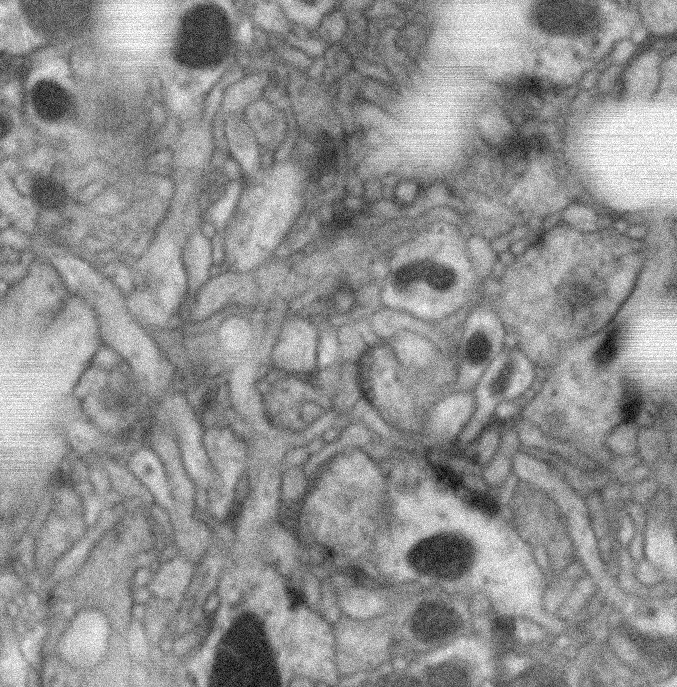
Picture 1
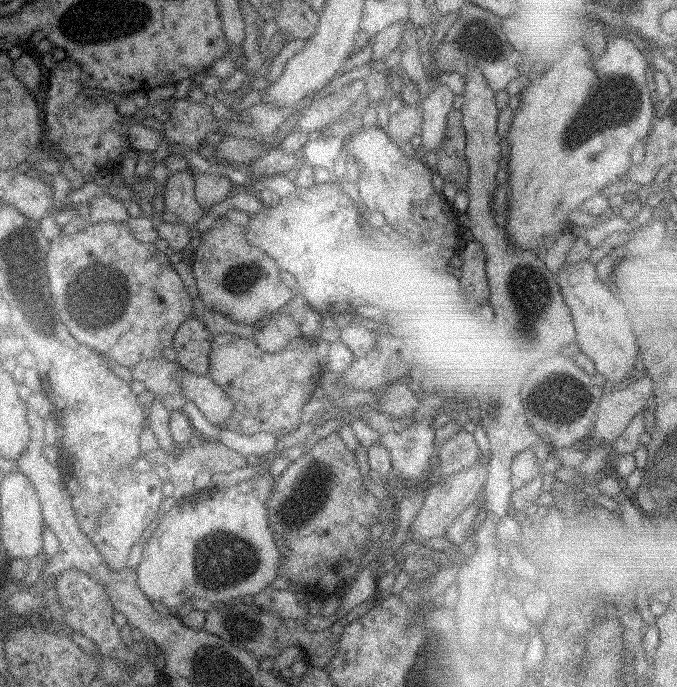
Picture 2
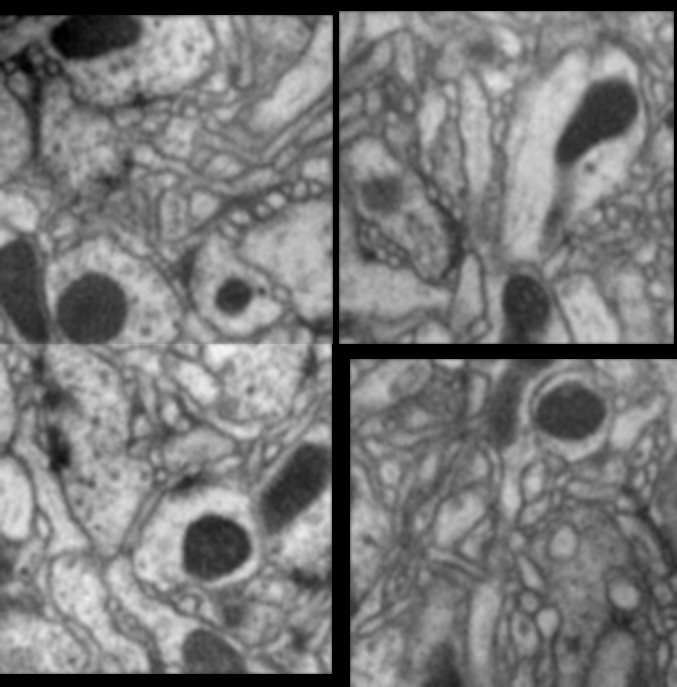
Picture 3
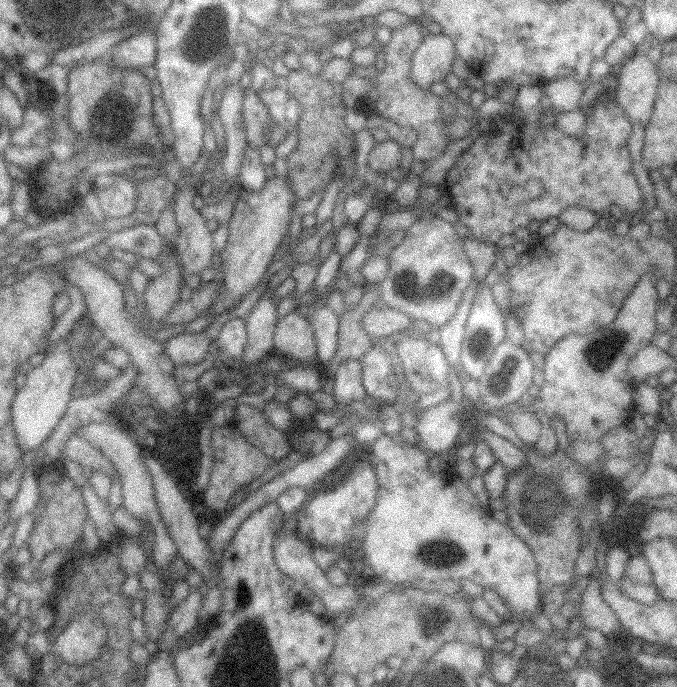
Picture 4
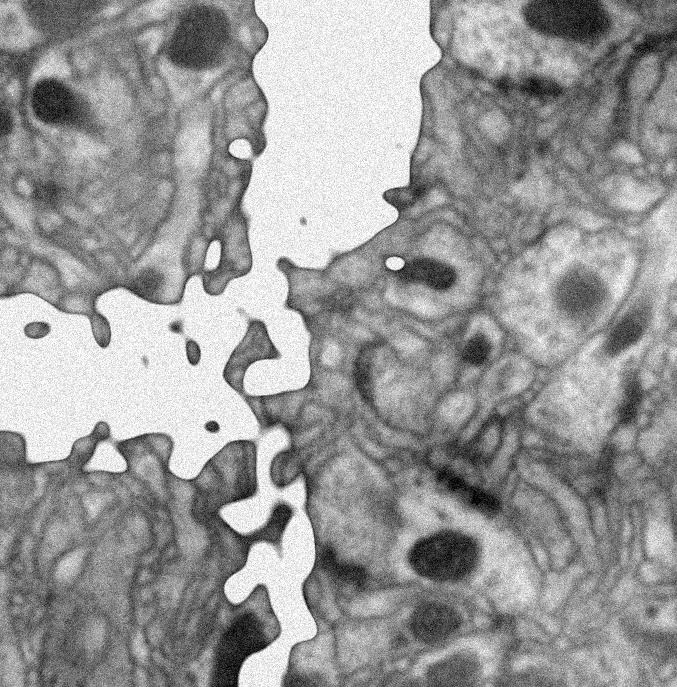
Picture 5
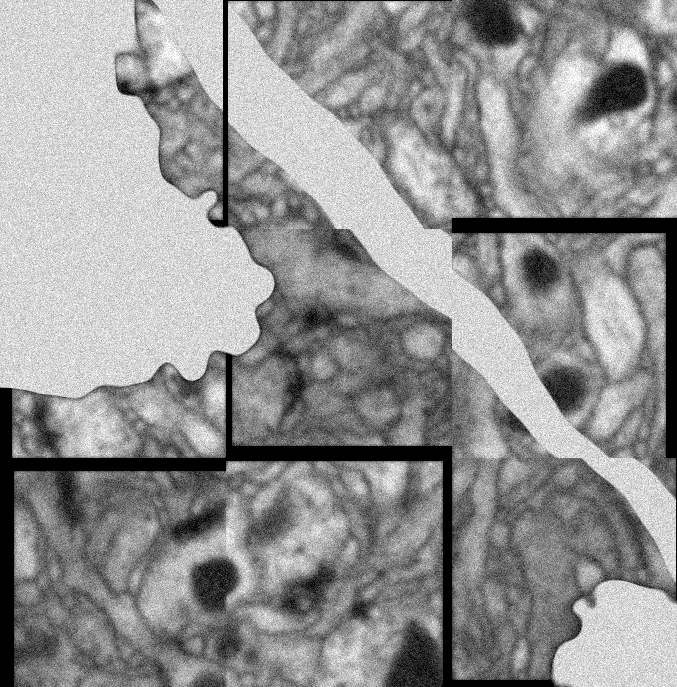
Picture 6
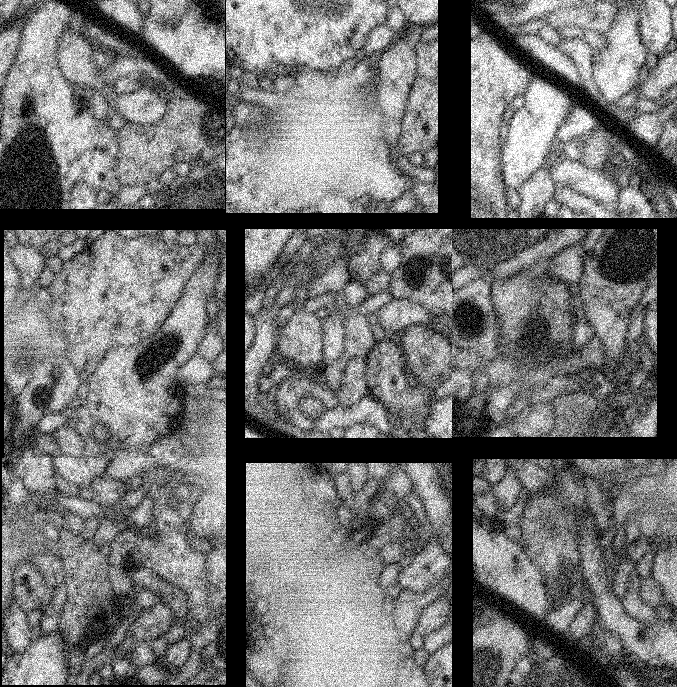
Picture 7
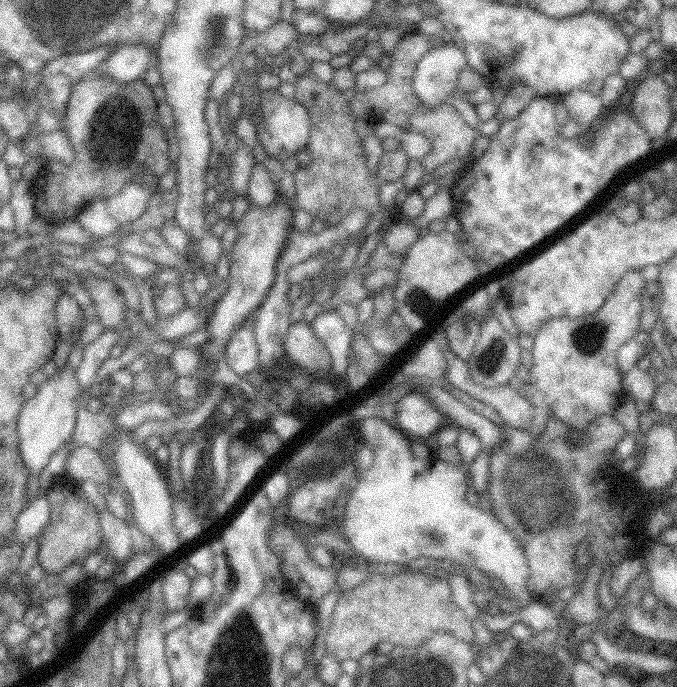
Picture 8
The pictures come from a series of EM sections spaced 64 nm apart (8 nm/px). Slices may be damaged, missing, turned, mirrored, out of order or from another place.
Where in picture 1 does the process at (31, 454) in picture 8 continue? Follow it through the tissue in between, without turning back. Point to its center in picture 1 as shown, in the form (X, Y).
(66, 349)

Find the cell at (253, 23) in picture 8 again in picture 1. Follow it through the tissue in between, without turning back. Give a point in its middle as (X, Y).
(261, 6)

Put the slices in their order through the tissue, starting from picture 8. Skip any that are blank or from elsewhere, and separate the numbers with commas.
8, 4, 7, 1, 5, 6, 2, 3

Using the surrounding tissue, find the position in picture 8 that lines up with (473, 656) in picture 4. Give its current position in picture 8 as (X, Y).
(465, 645)

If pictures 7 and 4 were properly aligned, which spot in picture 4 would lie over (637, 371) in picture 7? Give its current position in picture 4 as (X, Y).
(212, 156)

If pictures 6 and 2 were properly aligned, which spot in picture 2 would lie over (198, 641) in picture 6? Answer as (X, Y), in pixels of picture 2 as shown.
(199, 615)

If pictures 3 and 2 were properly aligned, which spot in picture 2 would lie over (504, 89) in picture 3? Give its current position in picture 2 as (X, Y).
(508, 78)

